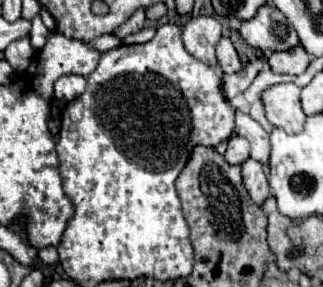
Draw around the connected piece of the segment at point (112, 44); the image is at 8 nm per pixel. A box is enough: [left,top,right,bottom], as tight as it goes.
[89,34,123,52]

